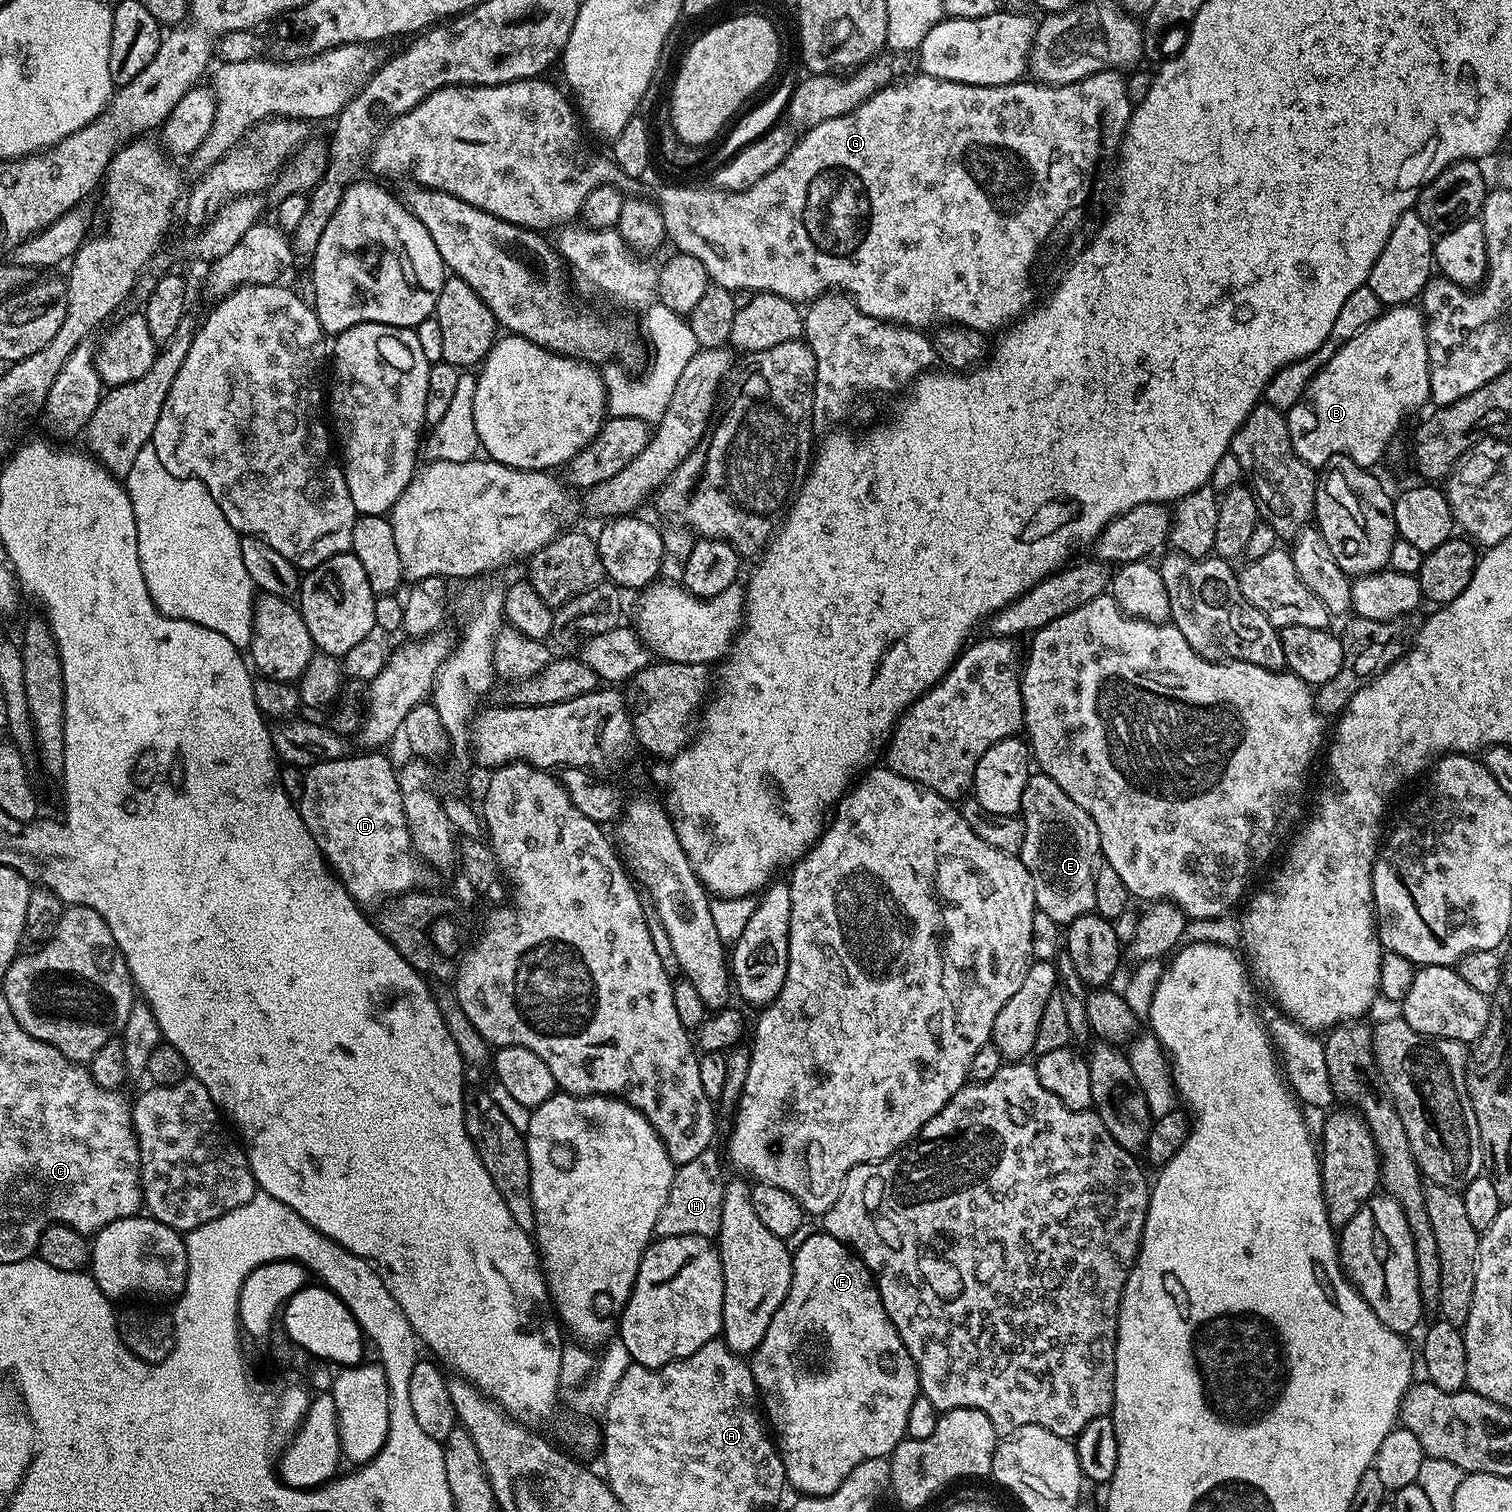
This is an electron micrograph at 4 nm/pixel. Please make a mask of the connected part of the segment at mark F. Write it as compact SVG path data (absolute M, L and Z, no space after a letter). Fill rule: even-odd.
M815 1234L806 1239L806 1242L799 1246L792 1258L792 1281L790 1282L790 1290L786 1294L786 1298L782 1302L782 1306L778 1306L778 1310L774 1310L774 1318L770 1318L770 1326L766 1326L766 1334L762 1338L760 1345L756 1347L755 1352L750 1356L750 1367L752 1369L752 1377L756 1383L756 1391L759 1399L762 1401L763 1411L766 1413L767 1423L770 1425L771 1431L778 1437L778 1451L784 1458L784 1474L789 1485L792 1484L797 1488L797 1493L806 1496L828 1496L834 1490L838 1490L838 1486L842 1486L842 1482L850 1474L850 1470L854 1470L854 1466L858 1462L864 1462L866 1458L878 1458L879 1456L888 1458L891 1457L892 1452L900 1445L901 1440L906 1436L906 1414L910 1414L910 1406L914 1406L914 1398L921 1395L920 1379L918 1378L918 1370L914 1358L910 1358L910 1354L906 1350L906 1346L902 1342L902 1338L898 1334L898 1330L894 1326L894 1322L890 1322L890 1318L886 1314L886 1310L882 1306L882 1298L879 1290L876 1289L876 1282L868 1267L865 1266L864 1261L859 1256L855 1255L848 1245L838 1242L834 1237L827 1234Z

